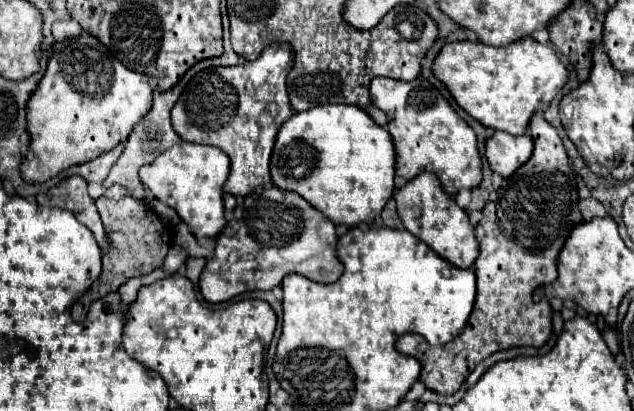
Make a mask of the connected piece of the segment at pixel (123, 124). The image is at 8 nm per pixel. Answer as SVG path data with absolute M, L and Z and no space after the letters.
M90 33L58 41L52 49L46 75L26 107L32 143L20 167L22 179L28 183L44 183L72 165L96 159L100 153L126 141L150 109L150 75L126 69Z

